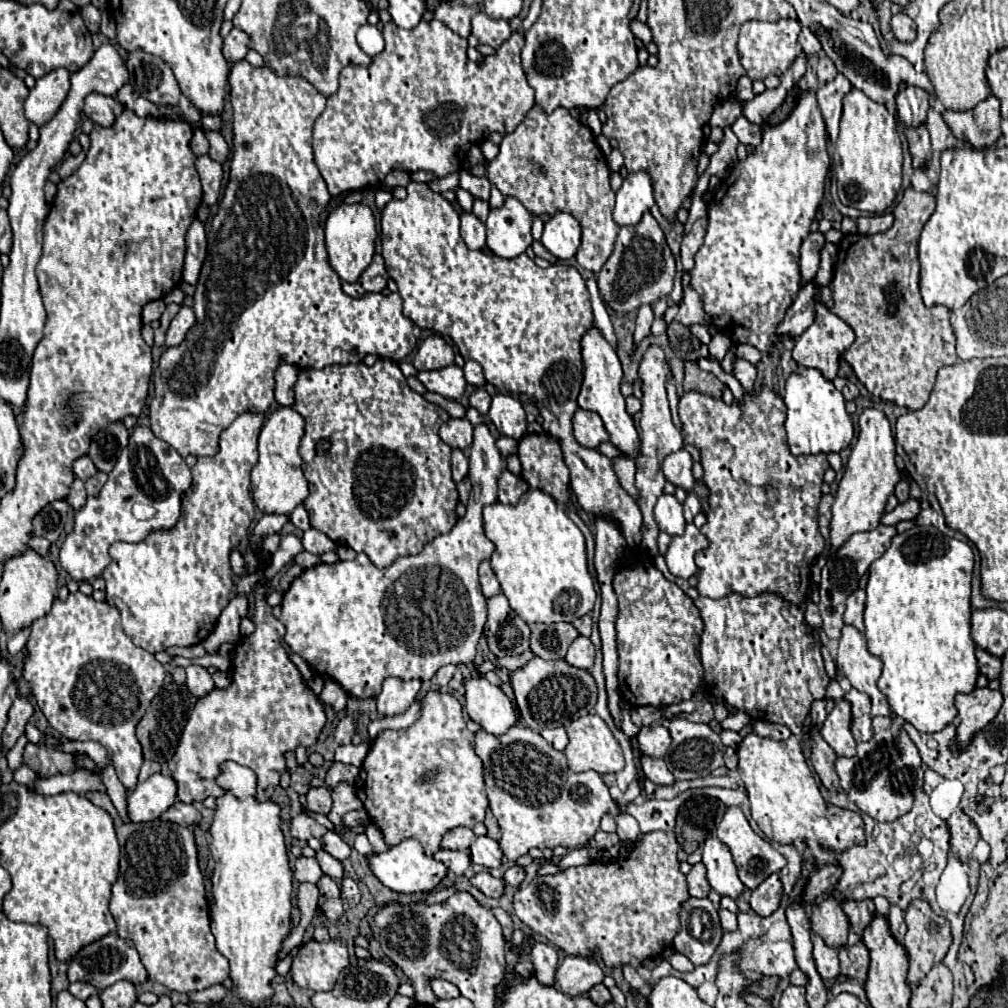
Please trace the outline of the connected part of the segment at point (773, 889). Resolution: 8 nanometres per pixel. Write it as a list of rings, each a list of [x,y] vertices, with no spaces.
[[[773,873],[757,889],[751,891],[751,909],[761,917],[769,917],[773,911],[777,911],[781,895],[783,895],[781,879],[777,873]]]

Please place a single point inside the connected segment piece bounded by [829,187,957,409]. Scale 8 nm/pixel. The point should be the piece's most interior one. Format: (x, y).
(899, 345)

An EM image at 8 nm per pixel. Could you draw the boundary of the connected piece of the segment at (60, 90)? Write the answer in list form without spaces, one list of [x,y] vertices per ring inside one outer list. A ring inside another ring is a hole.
[[[55,69],[37,79],[25,101],[25,117],[31,123],[43,127],[47,121],[51,121],[51,117],[59,111],[61,103],[67,97],[69,77],[71,73],[67,69]]]

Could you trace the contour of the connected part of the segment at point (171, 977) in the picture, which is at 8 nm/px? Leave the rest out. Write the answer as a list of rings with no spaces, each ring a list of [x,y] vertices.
[[[171,821],[149,823],[123,823],[117,827],[117,839],[121,845],[121,871],[113,885],[111,913],[117,921],[117,933],[133,943],[139,951],[149,977],[171,991],[199,991],[215,983],[225,983],[229,977],[229,961],[217,953],[215,937],[209,927],[209,905],[205,899],[203,875],[197,865],[197,849],[193,831]]]

